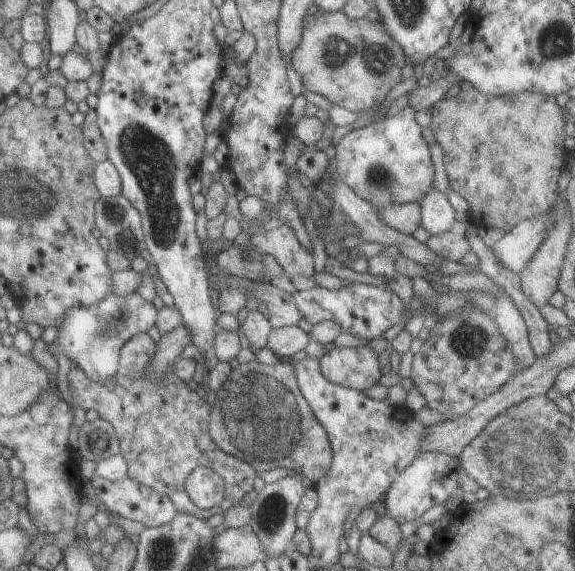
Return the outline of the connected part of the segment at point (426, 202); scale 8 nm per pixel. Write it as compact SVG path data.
M430 189L418 202L420 207L419 226L430 235L437 235L450 229L454 209L450 207L446 194Z

